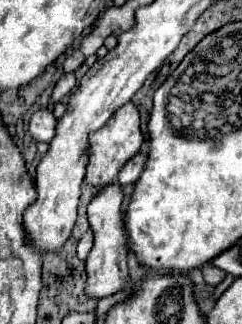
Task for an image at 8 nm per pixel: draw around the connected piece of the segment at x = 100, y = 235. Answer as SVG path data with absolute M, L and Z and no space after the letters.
M113 183L101 189L101 193L91 201L87 213L89 213L89 225L95 233L93 249L87 257L87 283L85 293L91 299L103 299L113 293L123 291L129 285L129 271L127 271L127 235L123 229L123 191L121 185Z

